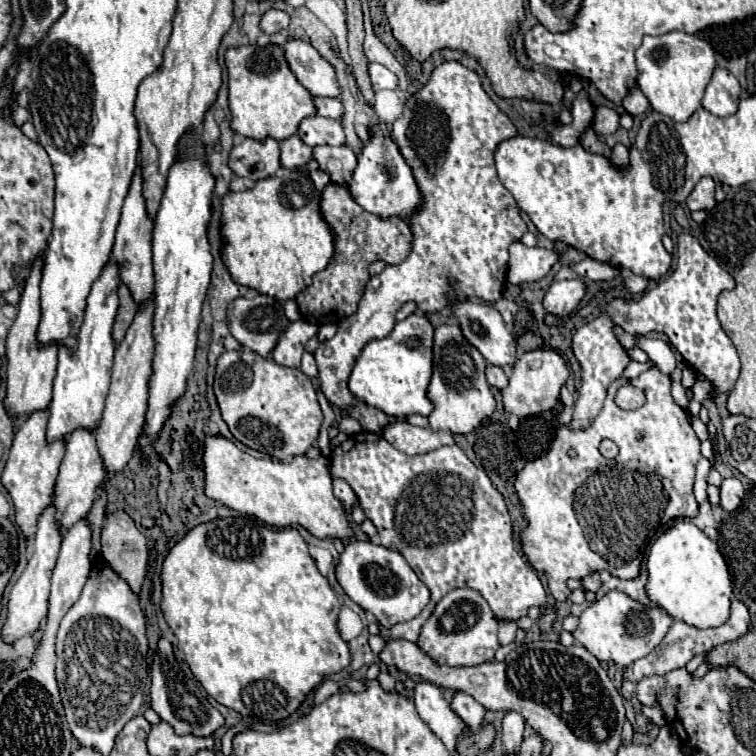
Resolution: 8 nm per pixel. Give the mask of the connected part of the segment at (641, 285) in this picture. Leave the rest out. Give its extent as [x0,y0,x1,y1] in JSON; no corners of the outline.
[621,270,649,294]

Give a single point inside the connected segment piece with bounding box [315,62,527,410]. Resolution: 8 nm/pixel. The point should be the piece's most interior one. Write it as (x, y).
(449, 130)

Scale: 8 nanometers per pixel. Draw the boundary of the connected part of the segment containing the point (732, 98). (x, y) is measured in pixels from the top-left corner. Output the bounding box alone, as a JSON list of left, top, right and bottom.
[703,68,739,116]

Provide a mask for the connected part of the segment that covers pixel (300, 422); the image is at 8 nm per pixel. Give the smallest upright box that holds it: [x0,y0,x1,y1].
[213,348,323,460]

